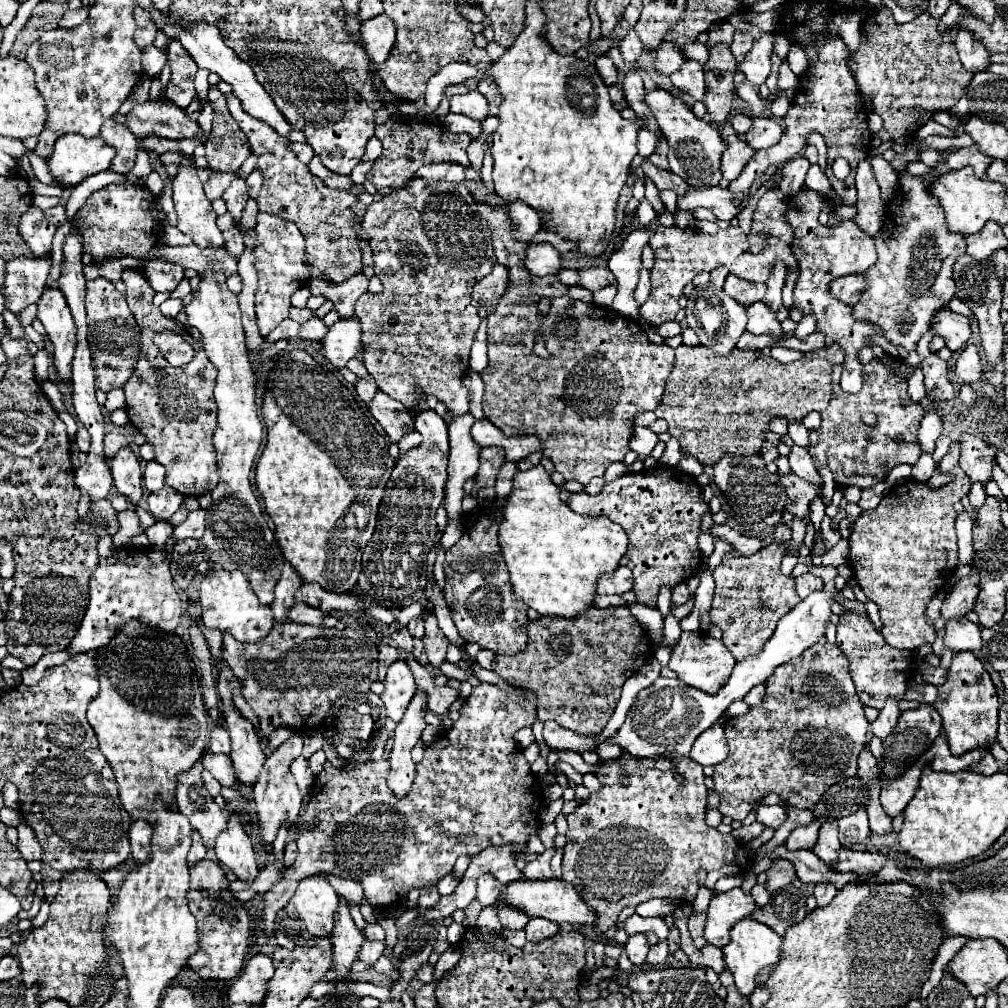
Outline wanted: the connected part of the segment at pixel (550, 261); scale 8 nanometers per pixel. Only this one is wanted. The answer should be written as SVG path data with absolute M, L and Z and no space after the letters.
M537 243L529 245L525 251L525 269L535 275L535 277L545 277L545 275L557 275L559 273L559 253L553 245L549 243Z

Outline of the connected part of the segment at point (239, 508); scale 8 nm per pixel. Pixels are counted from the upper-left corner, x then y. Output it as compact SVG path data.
M207 269L205 273L199 273L199 285L193 293L191 303L185 307L189 325L201 333L205 353L219 371L215 385L219 423L213 435L213 443L217 449L217 467L221 479L219 485L211 491L213 503L207 509L207 529L201 543L209 561L223 569L241 569L247 575L247 581L255 591L259 603L271 605L273 587L277 583L279 567L283 567L285 557L275 541L275 535L269 531L261 515L259 501L251 483L251 471L263 441L263 425L257 417L255 381L251 357L245 347L237 293L229 291L225 281L227 277L223 271Z

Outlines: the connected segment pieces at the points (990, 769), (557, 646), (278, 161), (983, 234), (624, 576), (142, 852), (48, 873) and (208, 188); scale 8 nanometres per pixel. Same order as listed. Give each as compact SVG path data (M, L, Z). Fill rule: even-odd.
M987 753L987 755L985 755L985 757L981 757L981 759L983 759L981 763L969 765L967 769L971 769L971 771L977 771L977 773L981 773L981 775L991 775L991 773L999 771L999 767L997 767L997 761L993 759L993 755L991 755L991 753Z
M591 607L579 619L539 617L527 629L527 649L519 655L495 657L493 671L511 685L537 693L537 717L541 721L553 719L587 737L603 731L619 703L623 683L647 663L649 653L653 657L647 633L627 607Z
M229 93L227 107L241 131L247 135L251 151L259 155L255 165L263 173L263 187L259 191L257 203L261 213L279 215L285 221L293 221L305 237L307 263L311 265L316 276L327 274L331 283L343 283L351 275L363 271L362 250L357 243L357 231L353 229L355 213L353 205L359 201L351 191L329 189L321 179L309 173L309 167L303 165L291 149L291 143L283 139L273 127L261 123L259 119L247 115L241 107L241 101Z
M987 223L987 227L975 235L965 235L967 255L975 259L987 259L993 251L1007 247L1007 237L997 223Z
M619 567L611 575L603 575L597 583L599 595L623 595L633 589L633 573L629 567Z
M133 821L133 825L131 825L131 831L129 831L129 835L131 835L131 857L135 859L135 861L143 861L143 863L147 863L147 857L151 855L151 833L153 833L153 829L151 829L151 825L149 823L143 823L143 821Z
M41 865L41 875L43 875L43 889L45 889L45 899L47 903L51 903L59 891L59 881L61 881L61 875L63 871L57 871L57 869L51 869L51 865Z
M211 173L209 175L209 179L203 183L203 187L205 187L205 195L213 201L213 199L217 199L217 197L221 197L223 195L223 191L229 187L229 183L233 181L233 179L237 179L237 175L233 173L233 175L219 175L219 173Z

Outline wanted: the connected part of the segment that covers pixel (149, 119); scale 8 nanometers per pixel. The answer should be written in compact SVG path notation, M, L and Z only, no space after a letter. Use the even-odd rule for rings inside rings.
M163 99L145 101L143 105L135 105L127 113L127 127L135 137L159 135L167 139L185 139L201 133L199 125L189 119L189 115L179 109L175 103Z

